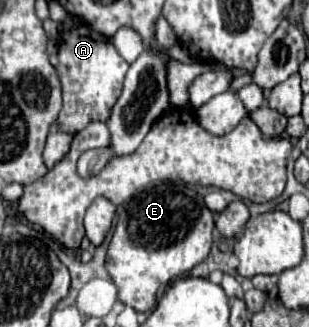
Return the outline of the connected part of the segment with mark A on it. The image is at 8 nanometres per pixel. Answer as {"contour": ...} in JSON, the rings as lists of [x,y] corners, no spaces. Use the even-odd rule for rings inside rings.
{"contour":[[[78,25],[72,31],[62,33],[58,49],[58,75],[62,81],[62,111],[58,117],[58,129],[64,133],[78,133],[92,121],[108,121],[118,95],[122,93],[122,81],[128,71],[128,63],[118,55],[112,39],[98,35],[92,27]]]}

